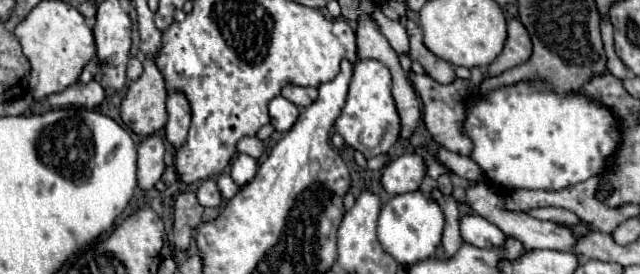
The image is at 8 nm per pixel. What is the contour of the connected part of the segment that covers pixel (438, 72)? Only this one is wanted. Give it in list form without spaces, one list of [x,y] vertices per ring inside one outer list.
[[[408,23],[408,39],[410,39],[410,57],[416,59],[424,69],[426,75],[430,75],[438,83],[452,83],[456,79],[454,67],[446,63],[444,59],[438,59],[434,53],[430,53],[422,41],[422,29],[416,23]]]

